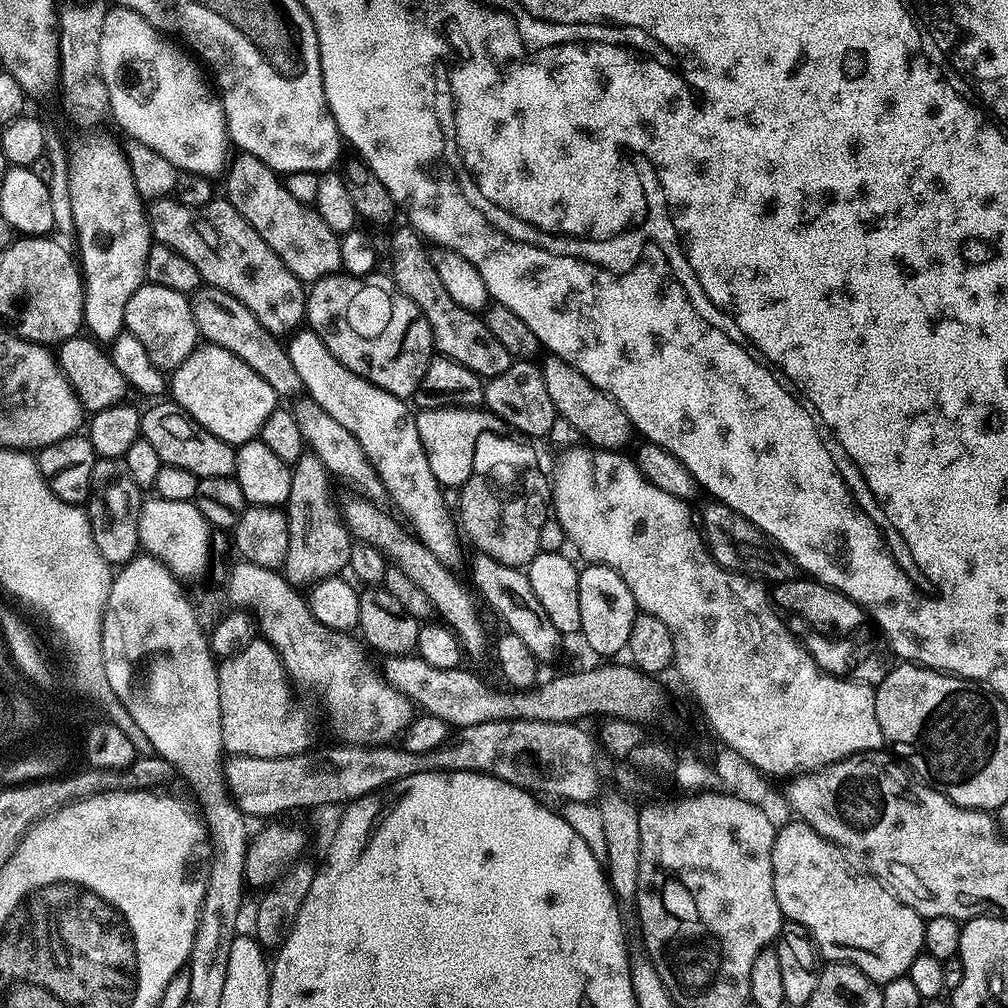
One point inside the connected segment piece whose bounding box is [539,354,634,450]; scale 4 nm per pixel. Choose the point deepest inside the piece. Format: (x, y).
(598, 418)

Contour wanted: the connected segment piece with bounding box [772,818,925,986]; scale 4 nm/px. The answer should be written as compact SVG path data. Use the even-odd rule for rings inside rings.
M793 820L793 824L777 831L772 847L774 894L778 898L780 911L789 921L796 923L793 925L812 937L821 957L832 962L852 964L881 986L894 978L908 975L910 962L914 962L914 958L924 951L925 917L906 906L891 888L881 884L875 876L864 870L855 872L848 865L849 853L840 845L815 832L803 820Z

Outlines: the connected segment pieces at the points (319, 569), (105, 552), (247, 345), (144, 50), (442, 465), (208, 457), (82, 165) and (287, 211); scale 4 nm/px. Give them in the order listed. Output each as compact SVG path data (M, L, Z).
M313 454L301 456L292 468L286 505L290 550L286 550L282 569L289 584L311 586L319 580L340 576L348 567L354 537L344 522L341 505L336 505L336 500L332 497L332 484L334 485L333 477L328 475L328 470L319 457Z
M99 457L91 471L91 490L86 502L92 541L97 552L110 566L123 566L139 551L137 522L140 517L142 490L130 475L129 467L121 457Z
M204 286L195 297L193 312L201 337L207 343L220 345L230 350L236 357L242 358L255 373L262 375L266 382L270 383L277 397L281 399L296 395L299 397L304 392L304 383L293 362L290 361L287 347L282 342L280 344L279 337L266 330L242 302L238 302L236 298L222 290Z
M112 6L102 22L98 62L110 98L108 111L111 119L116 119L117 126L125 132L125 137L150 146L150 150L158 150L158 154L166 157L180 172L197 172L212 178L215 177L215 172L225 171L230 160L230 141L224 107L210 84L208 89L208 84L200 73L201 65L183 47L177 46L165 33L150 26L150 22L142 18L142 14L129 8Z
M477 406L475 408L426 408L417 411L415 418L418 438L422 442L422 450L426 450L426 462L430 462L430 470L434 478L444 488L460 488L474 470L474 446L478 446L478 438L482 438L484 432L497 427L496 417L483 407Z
M152 402L140 413L140 435L143 440L150 442L161 465L179 466L181 470L190 470L198 478L222 478L231 476L236 471L236 448L222 442L206 426L194 419L185 408L175 402Z
M104 140L101 144L92 144L89 148L84 148L80 153L73 155L70 160L71 174L69 176L70 203L73 206L73 220L76 223L76 243L78 245L78 264L82 269L82 279L84 282L84 328L97 341L112 342L125 331L124 315L126 314L126 302L130 302L130 298L134 294L134 290L138 290L141 284L145 283L144 267L146 266L146 254L152 249L154 243L152 231L148 229L148 216L146 213L145 201L138 194L138 190L134 186L134 174L130 174L128 160L124 157L124 149L119 143L111 144L110 141Z
M240 152L231 157L223 177L222 192L229 204L262 234L266 246L286 262L286 266L302 282L315 282L335 276L340 267L340 236L322 222L315 207L303 204L290 194L285 181L266 162Z

